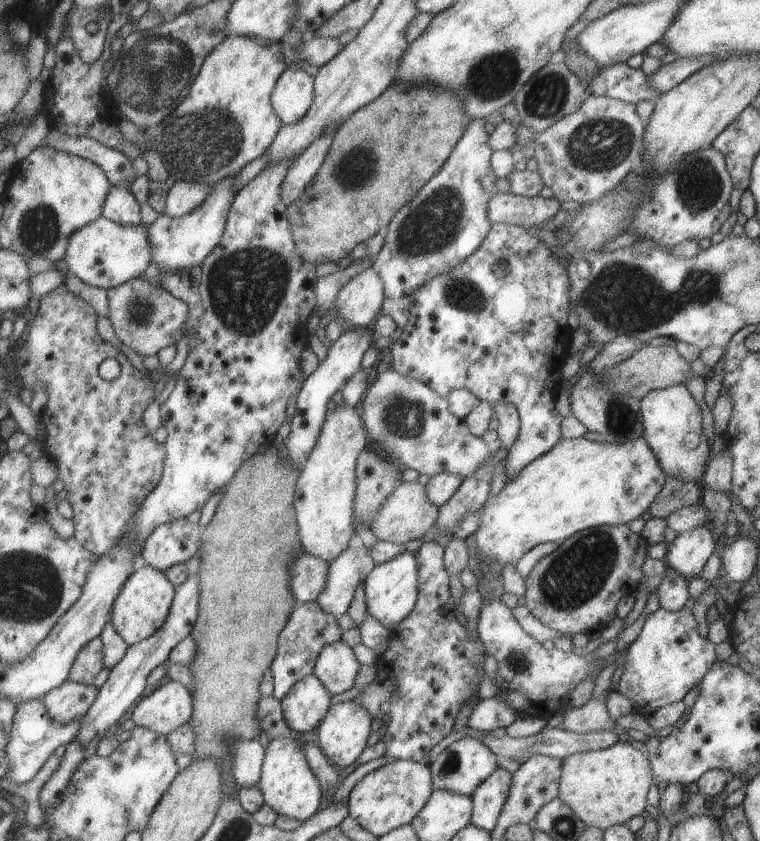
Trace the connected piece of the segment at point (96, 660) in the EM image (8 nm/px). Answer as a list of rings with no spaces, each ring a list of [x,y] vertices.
[[[99,636],[81,650],[67,680],[93,684],[95,676],[104,667],[104,642]]]

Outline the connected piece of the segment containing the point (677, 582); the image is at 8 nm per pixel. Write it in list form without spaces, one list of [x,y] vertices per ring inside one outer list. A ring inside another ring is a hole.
[[[665,566],[662,581],[656,589],[659,607],[666,611],[676,611],[689,604],[688,580],[675,569]]]

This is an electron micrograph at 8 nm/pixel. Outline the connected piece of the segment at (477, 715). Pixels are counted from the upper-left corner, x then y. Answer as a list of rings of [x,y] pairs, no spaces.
[[[493,695],[475,704],[467,718],[466,726],[473,730],[490,733],[495,728],[509,726],[517,718],[521,718],[521,714],[501,697]]]

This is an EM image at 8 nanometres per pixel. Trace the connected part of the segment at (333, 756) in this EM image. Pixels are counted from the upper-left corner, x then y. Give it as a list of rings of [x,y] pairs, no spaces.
[[[353,700],[330,704],[325,716],[321,719],[317,727],[318,747],[327,757],[327,760],[340,770],[349,766],[366,747],[365,740],[367,740],[370,734],[371,720],[372,718],[365,708]]]

